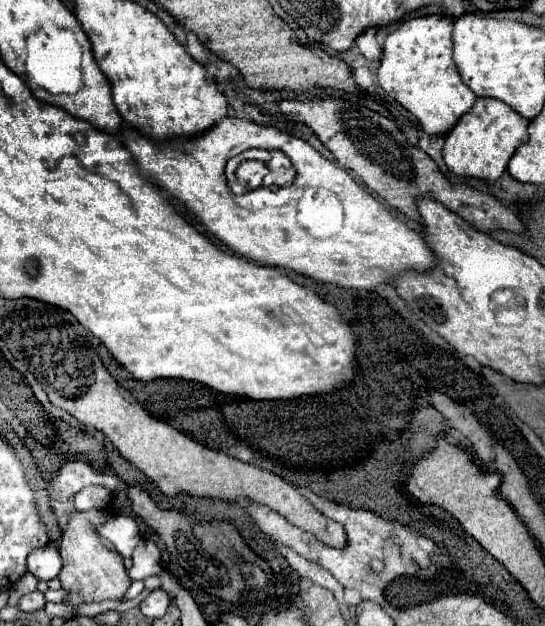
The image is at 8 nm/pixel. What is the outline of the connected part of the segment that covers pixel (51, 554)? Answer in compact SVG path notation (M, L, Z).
M44 546L44 548L36 548L30 552L28 556L28 572L34 574L38 580L52 580L58 576L62 568L62 560L60 560L60 552L52 546Z

